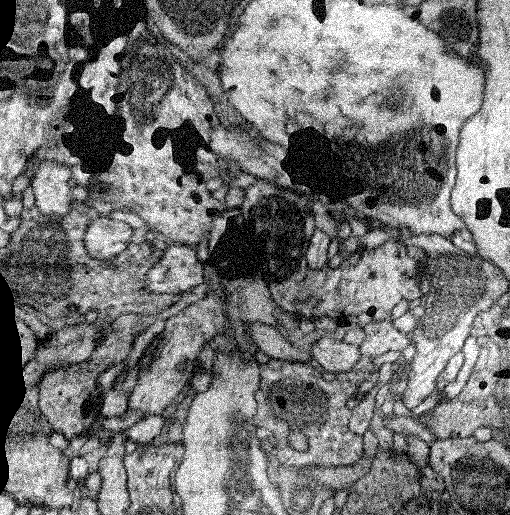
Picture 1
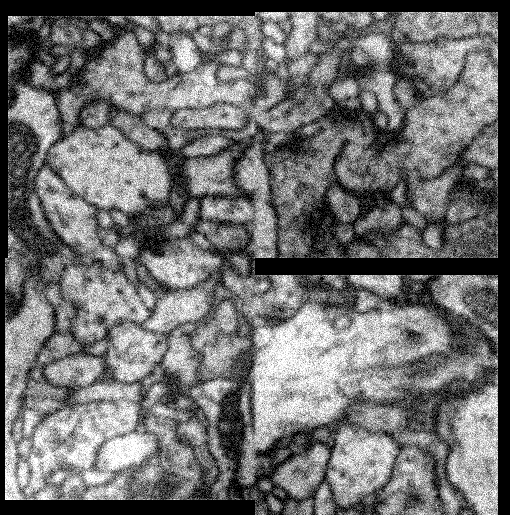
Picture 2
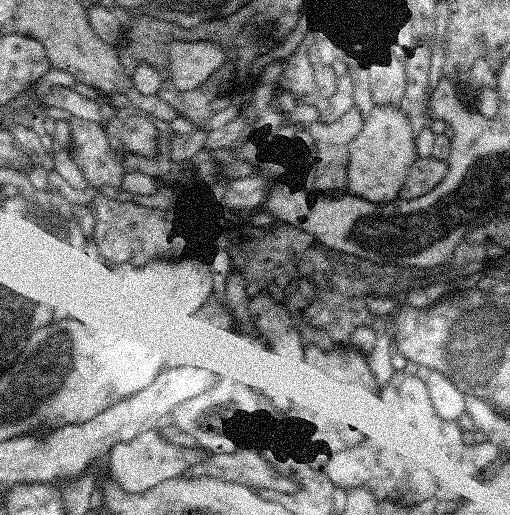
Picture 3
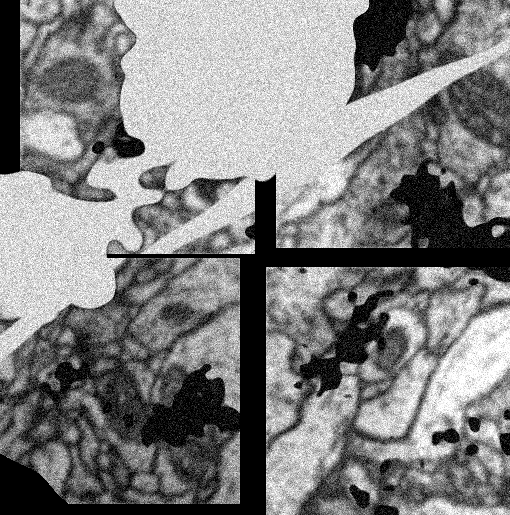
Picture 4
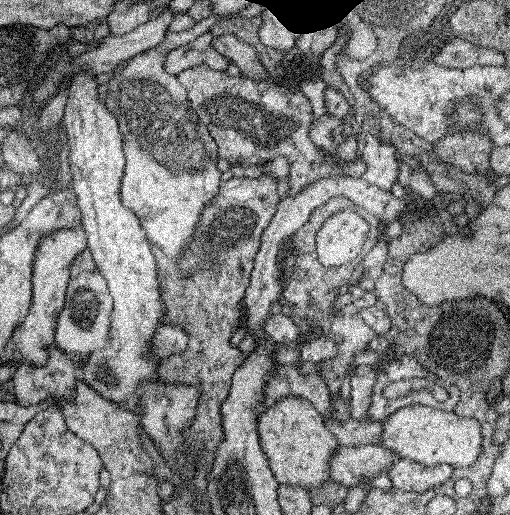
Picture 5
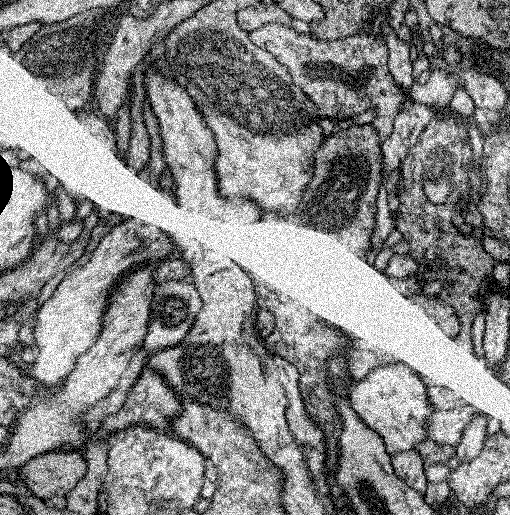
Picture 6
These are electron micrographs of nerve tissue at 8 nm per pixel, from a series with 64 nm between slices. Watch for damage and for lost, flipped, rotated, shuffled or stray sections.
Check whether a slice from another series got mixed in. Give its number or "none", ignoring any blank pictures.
1

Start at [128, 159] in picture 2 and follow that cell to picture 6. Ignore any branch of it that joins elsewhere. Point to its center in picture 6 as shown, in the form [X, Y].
[394, 401]

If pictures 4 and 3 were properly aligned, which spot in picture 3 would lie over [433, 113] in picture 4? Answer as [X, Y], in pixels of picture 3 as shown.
[439, 297]

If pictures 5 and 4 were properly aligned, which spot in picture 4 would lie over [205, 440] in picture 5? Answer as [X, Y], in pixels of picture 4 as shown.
[370, 167]

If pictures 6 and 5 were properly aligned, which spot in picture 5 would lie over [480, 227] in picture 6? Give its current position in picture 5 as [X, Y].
[370, 299]

